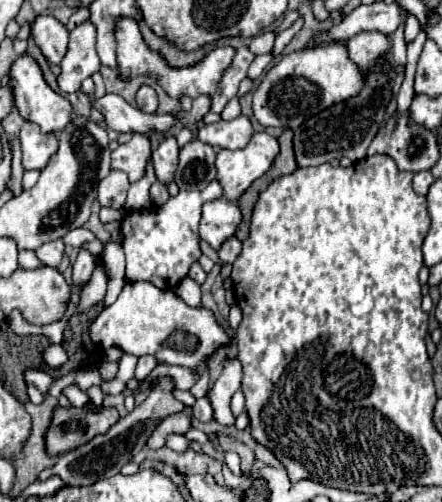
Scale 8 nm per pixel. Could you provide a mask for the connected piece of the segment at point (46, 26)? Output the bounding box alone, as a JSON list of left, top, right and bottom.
[31,16,69,64]

